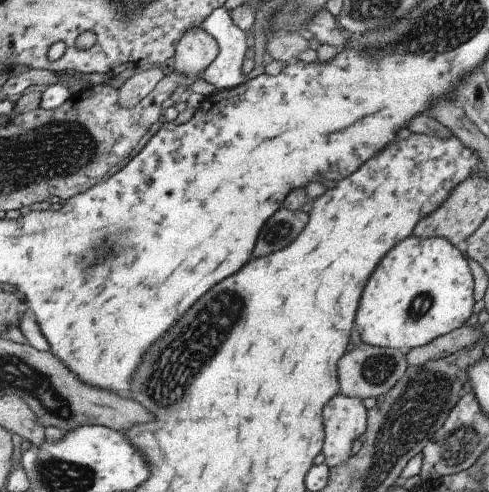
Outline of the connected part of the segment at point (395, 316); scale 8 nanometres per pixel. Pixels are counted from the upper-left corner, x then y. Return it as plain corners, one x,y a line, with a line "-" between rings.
406,236
392,246
377,262
367,278
361,300
355,312
355,330
360,342
378,347
411,350
428,345
433,339
465,324
473,308
473,278
467,267
467,258
443,237
421,238

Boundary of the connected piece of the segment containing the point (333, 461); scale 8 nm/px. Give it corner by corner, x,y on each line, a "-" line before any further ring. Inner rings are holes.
335,394
323,406
324,464
329,468
343,464
351,454
351,443
366,429
366,409
357,397

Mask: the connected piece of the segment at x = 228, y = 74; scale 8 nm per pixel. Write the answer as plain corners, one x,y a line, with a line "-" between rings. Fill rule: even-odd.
222,6
213,10
200,27
215,39
219,49
200,78
214,90
229,90
244,83
241,61
246,49
246,33
230,21
230,14

